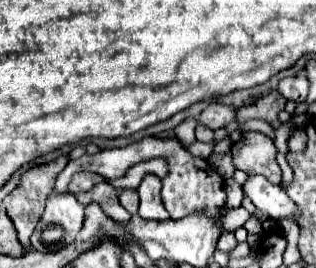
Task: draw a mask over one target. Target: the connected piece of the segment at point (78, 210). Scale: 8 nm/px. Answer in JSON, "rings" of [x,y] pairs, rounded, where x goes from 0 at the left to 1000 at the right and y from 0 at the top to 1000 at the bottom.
{"rings":[[[222,720],[158,728],[146,757],[146,787],[108,862],[101,907],[127,929],[127,877],[152,847],[196,847],[209,862],[209,899],[228,899],[266,832],[266,765]]]}

